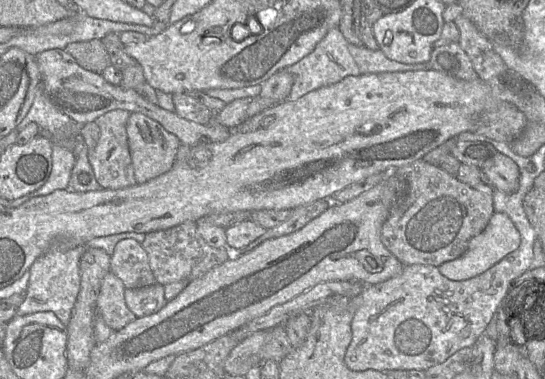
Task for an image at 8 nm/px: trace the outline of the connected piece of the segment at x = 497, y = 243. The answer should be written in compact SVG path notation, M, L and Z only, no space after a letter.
M494 212L484 231L469 241L466 251L460 257L443 263L438 269L450 280L464 281L490 269L515 251L520 246L520 242L521 235L512 220L504 213Z

